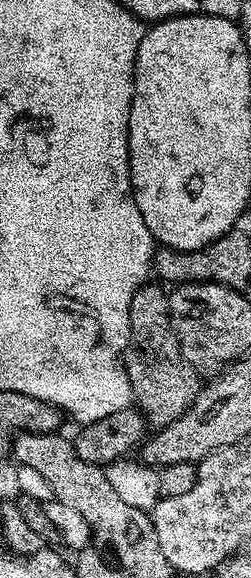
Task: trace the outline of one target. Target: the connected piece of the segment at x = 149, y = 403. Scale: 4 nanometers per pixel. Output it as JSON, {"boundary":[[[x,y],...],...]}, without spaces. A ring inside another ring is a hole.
{"boundary":[[[152,284],[141,285],[130,303],[130,335],[122,364],[132,384],[135,408],[143,413],[149,426],[165,429],[192,406],[202,381],[180,350],[176,332],[172,329],[165,286]]]}

